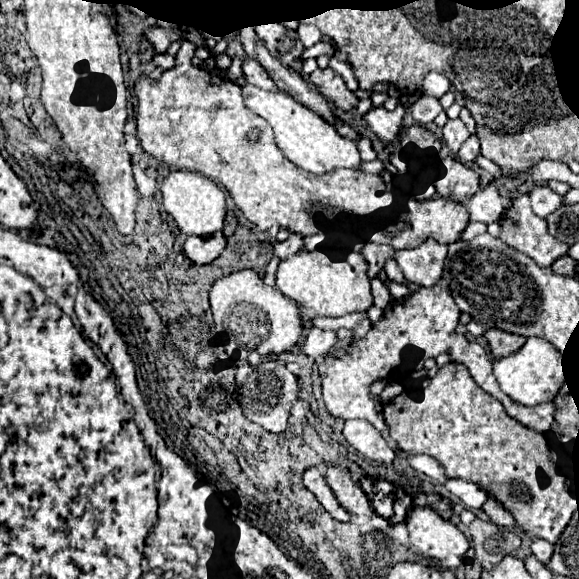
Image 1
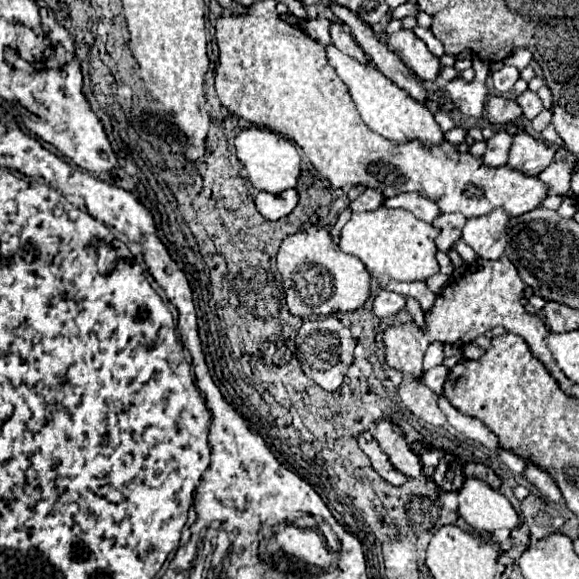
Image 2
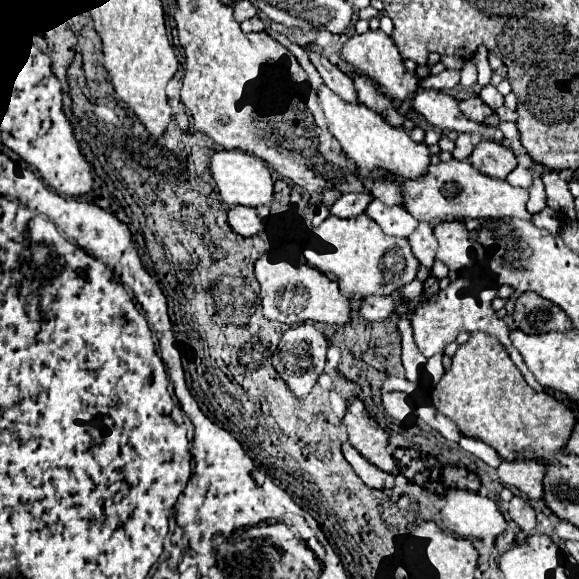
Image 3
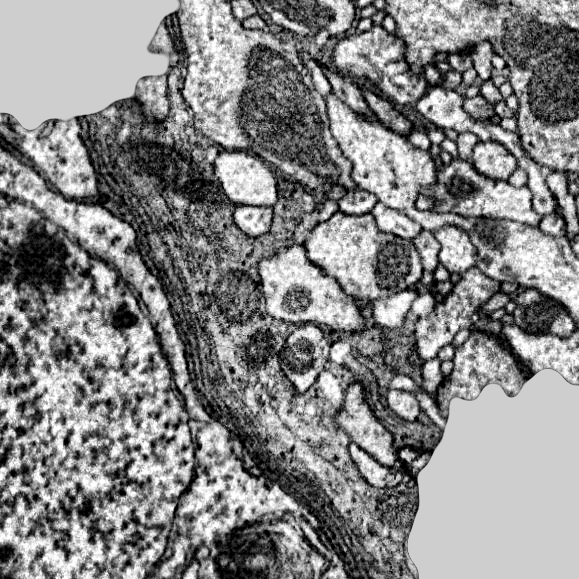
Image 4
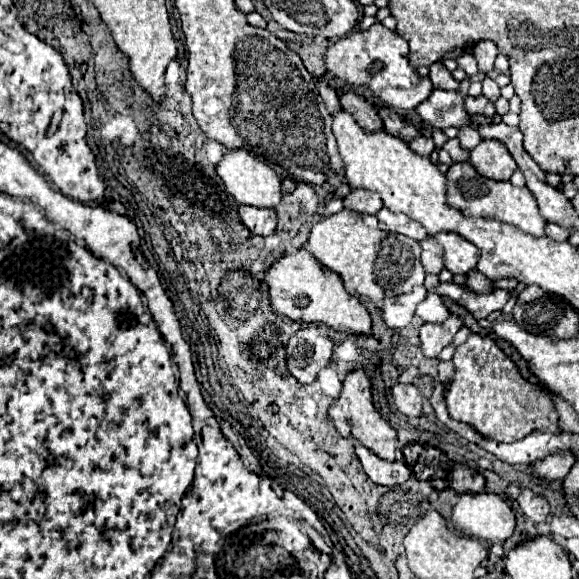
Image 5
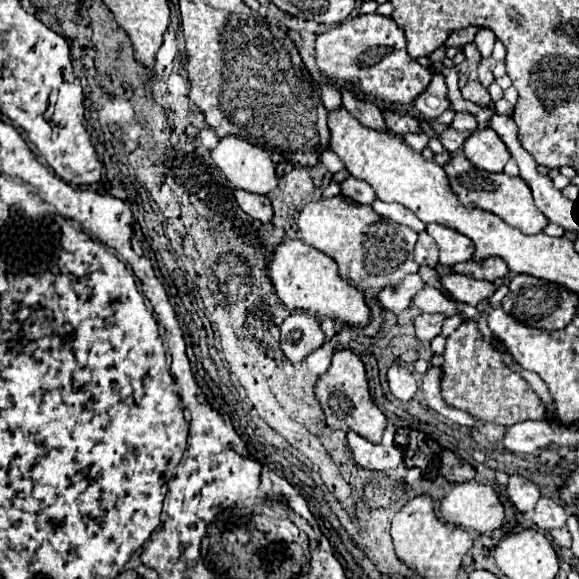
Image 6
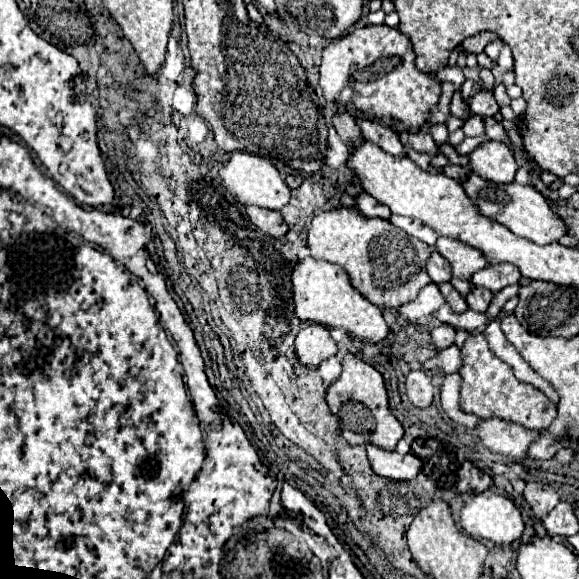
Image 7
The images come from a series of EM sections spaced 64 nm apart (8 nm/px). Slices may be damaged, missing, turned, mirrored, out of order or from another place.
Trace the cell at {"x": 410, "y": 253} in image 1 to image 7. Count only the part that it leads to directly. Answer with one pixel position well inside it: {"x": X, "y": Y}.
{"x": 465, "y": 260}

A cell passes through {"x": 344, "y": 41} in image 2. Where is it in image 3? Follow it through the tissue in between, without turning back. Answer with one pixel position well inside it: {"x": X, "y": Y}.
{"x": 343, "y": 85}

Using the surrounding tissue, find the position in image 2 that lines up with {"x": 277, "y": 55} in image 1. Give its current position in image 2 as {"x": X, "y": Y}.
{"x": 358, "y": 15}

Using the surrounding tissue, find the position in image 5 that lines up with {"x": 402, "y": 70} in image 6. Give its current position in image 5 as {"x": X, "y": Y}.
{"x": 408, "y": 82}

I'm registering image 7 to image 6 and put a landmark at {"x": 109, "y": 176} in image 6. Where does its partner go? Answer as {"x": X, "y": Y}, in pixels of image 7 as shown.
{"x": 117, "y": 194}

